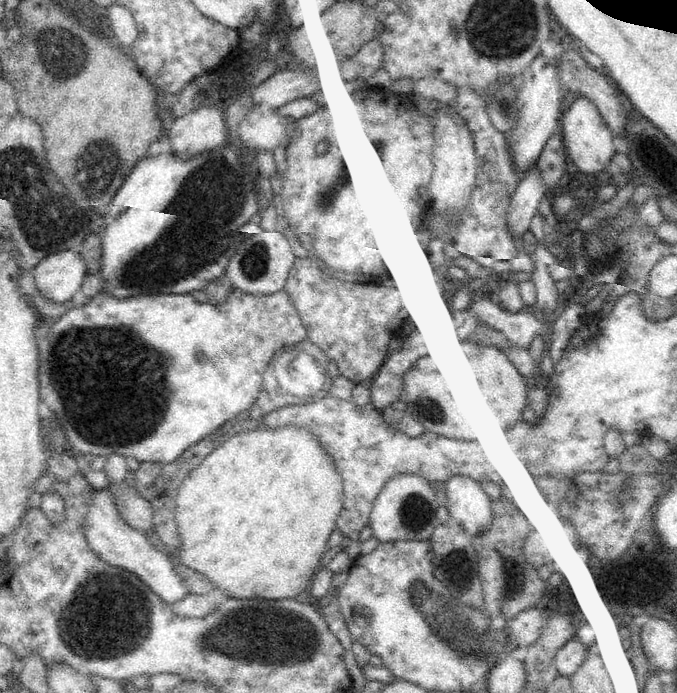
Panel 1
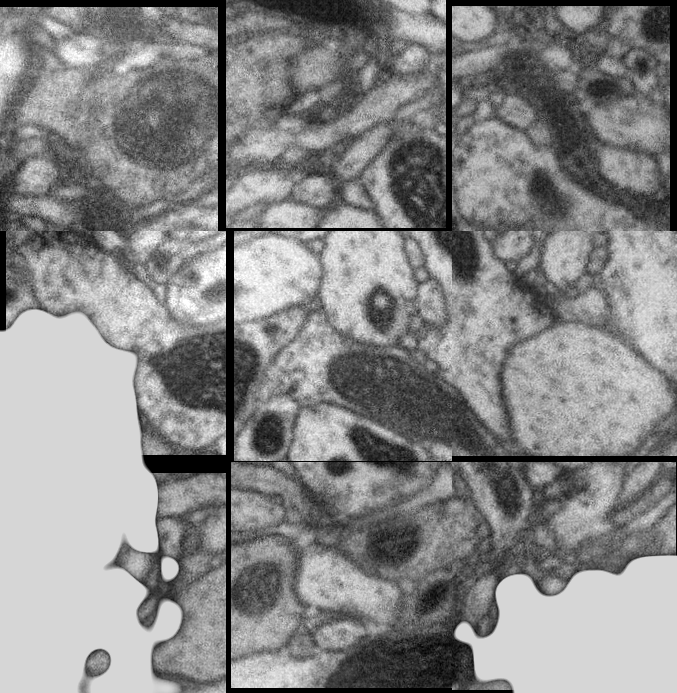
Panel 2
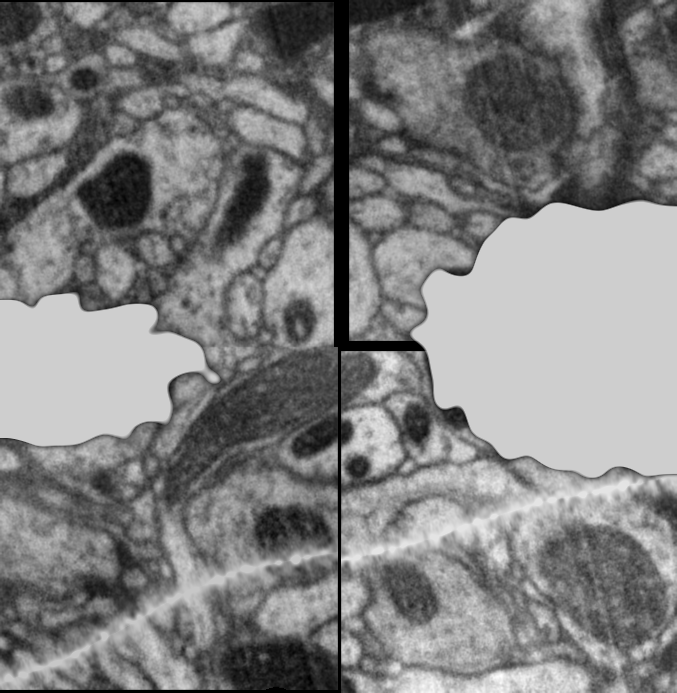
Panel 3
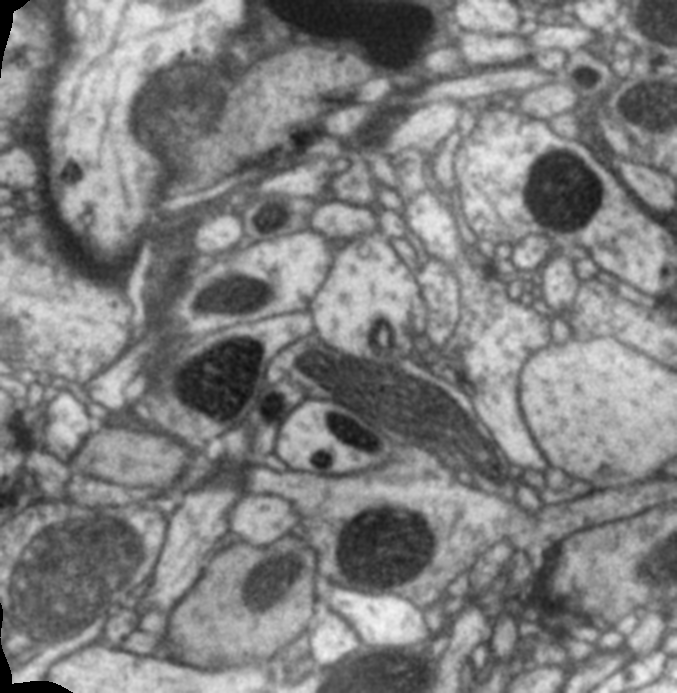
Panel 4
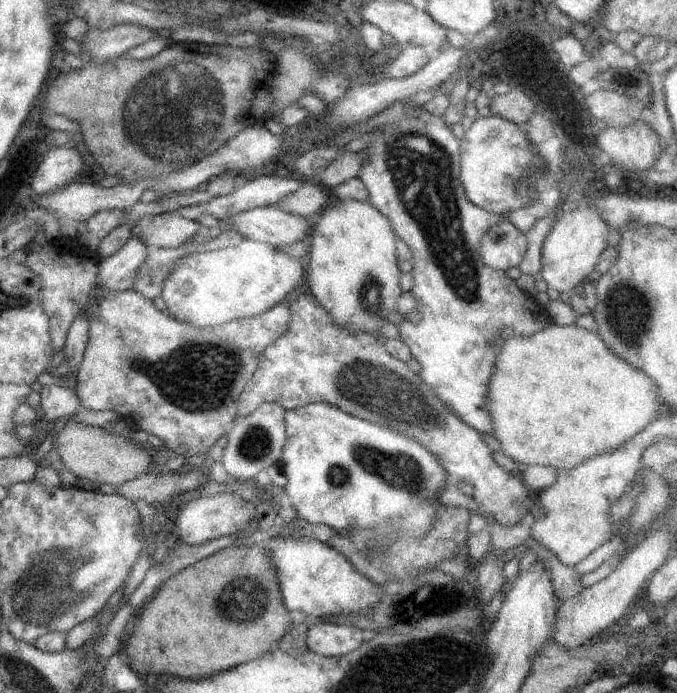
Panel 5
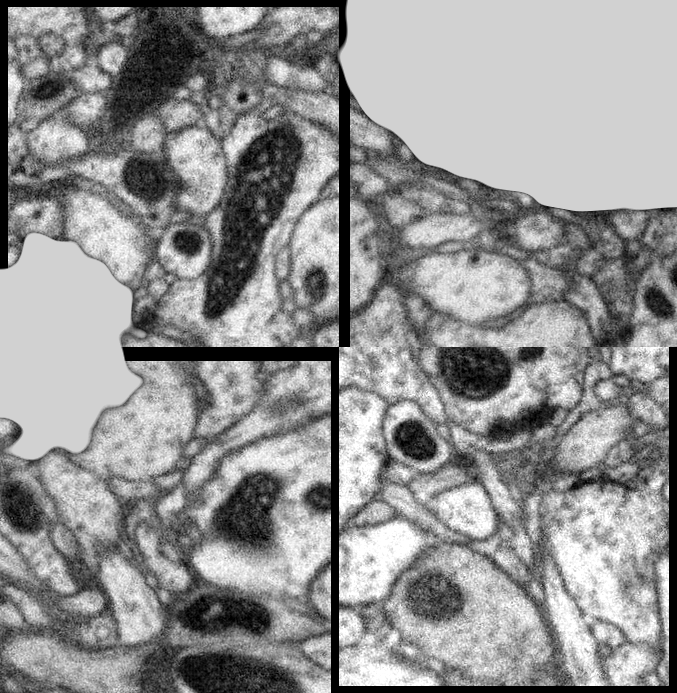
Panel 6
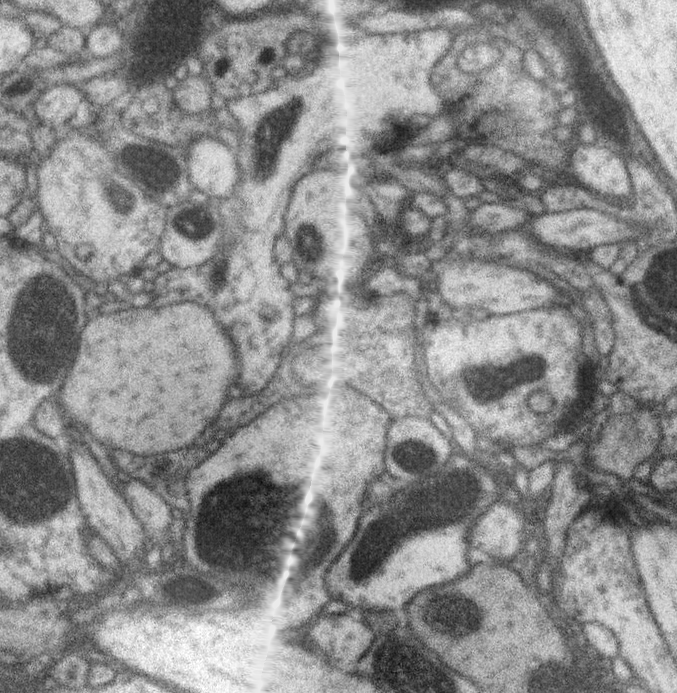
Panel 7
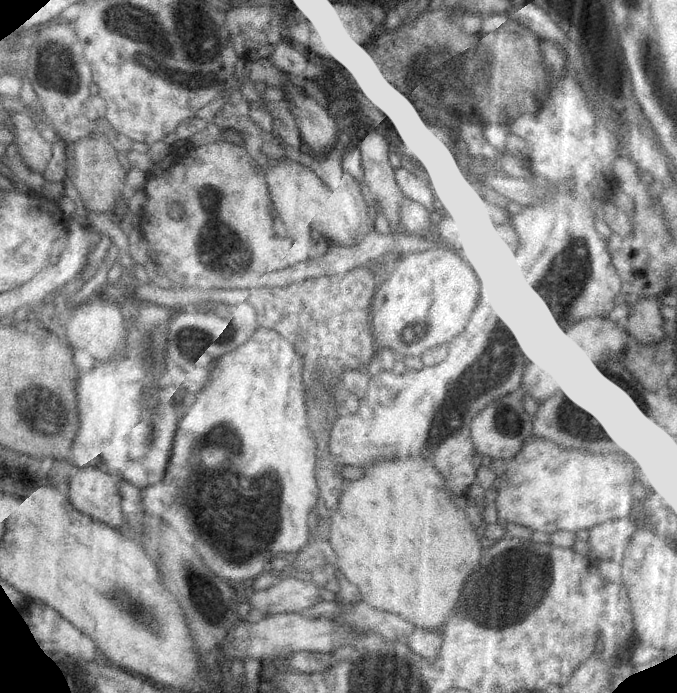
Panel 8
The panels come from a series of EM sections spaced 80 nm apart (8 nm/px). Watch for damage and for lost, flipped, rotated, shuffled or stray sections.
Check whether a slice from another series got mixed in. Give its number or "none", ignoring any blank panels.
none

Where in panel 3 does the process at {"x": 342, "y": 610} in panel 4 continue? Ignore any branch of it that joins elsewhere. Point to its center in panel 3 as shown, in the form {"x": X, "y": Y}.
{"x": 291, "y": 613}

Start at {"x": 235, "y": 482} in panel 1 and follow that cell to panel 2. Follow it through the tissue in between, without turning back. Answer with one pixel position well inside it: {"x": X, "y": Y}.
{"x": 575, "y": 392}

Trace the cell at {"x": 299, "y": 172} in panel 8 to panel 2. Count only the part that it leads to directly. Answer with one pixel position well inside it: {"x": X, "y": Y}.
{"x": 267, "y": 275}

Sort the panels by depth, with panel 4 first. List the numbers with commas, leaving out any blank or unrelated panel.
4, 3, 2, 5, 6, 8, 7, 1

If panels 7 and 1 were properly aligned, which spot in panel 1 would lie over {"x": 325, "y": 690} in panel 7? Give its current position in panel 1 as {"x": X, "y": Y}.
{"x": 2, "y": 279}

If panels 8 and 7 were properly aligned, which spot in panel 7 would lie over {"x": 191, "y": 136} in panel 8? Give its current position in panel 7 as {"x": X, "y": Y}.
{"x": 597, "y": 342}

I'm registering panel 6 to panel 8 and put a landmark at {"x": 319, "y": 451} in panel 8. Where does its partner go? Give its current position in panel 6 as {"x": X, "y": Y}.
{"x": 252, "y": 428}

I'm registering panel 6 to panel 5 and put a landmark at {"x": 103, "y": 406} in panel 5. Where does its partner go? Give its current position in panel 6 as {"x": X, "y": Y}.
{"x": 564, "y": 398}

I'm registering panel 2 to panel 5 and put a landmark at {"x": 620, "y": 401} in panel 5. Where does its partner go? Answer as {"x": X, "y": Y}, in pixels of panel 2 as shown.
{"x": 621, "y": 394}

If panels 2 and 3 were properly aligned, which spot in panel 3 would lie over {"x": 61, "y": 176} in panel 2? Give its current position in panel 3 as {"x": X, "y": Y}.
{"x": 622, "y": 161}

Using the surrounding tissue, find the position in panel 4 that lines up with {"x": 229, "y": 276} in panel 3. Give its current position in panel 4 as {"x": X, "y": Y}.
{"x": 448, "y": 277}

